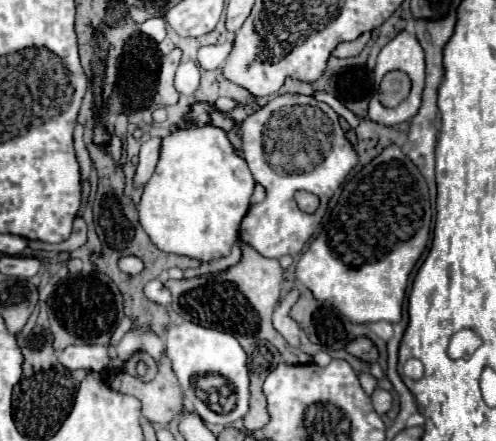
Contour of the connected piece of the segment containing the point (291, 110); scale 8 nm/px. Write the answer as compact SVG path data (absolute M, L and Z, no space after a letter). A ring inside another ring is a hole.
M285 93L273 97L265 107L249 115L243 121L239 135L243 139L247 165L255 181L263 185L267 193L265 201L251 205L243 217L239 231L241 241L271 259L301 253L309 237L315 233L327 209L327 201L357 163L357 153L345 139L337 113L313 97L305 99ZM295 191L317 195L321 201L319 209L315 213L303 213L295 203Z

